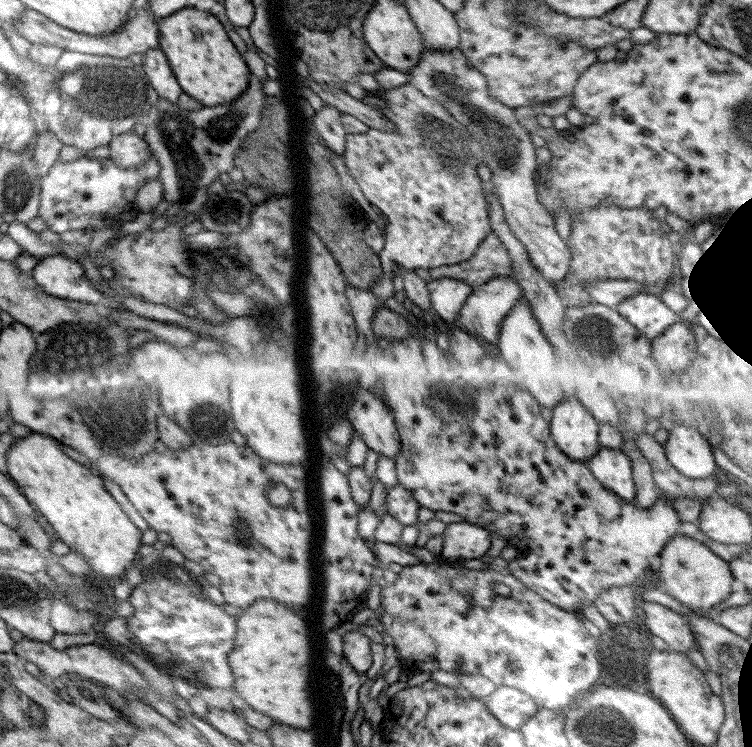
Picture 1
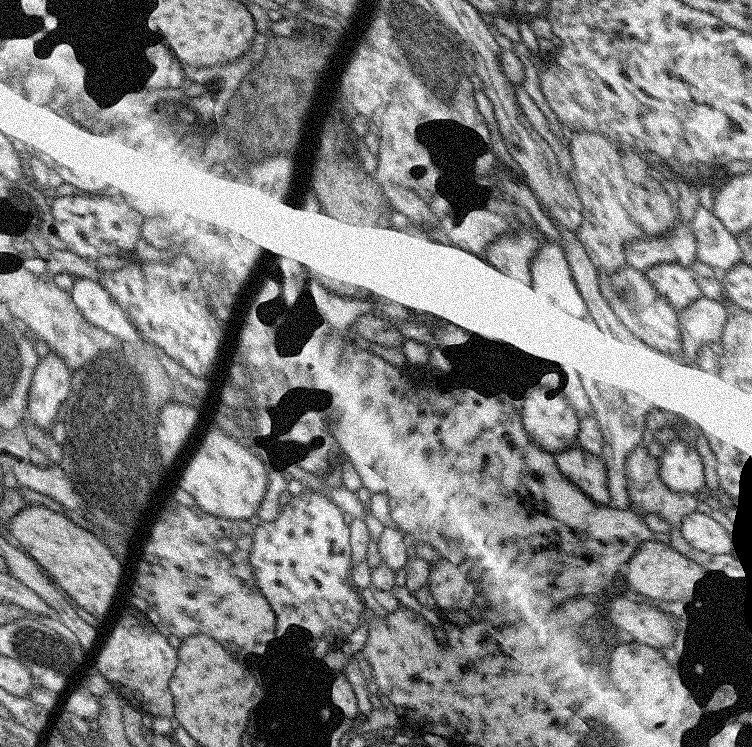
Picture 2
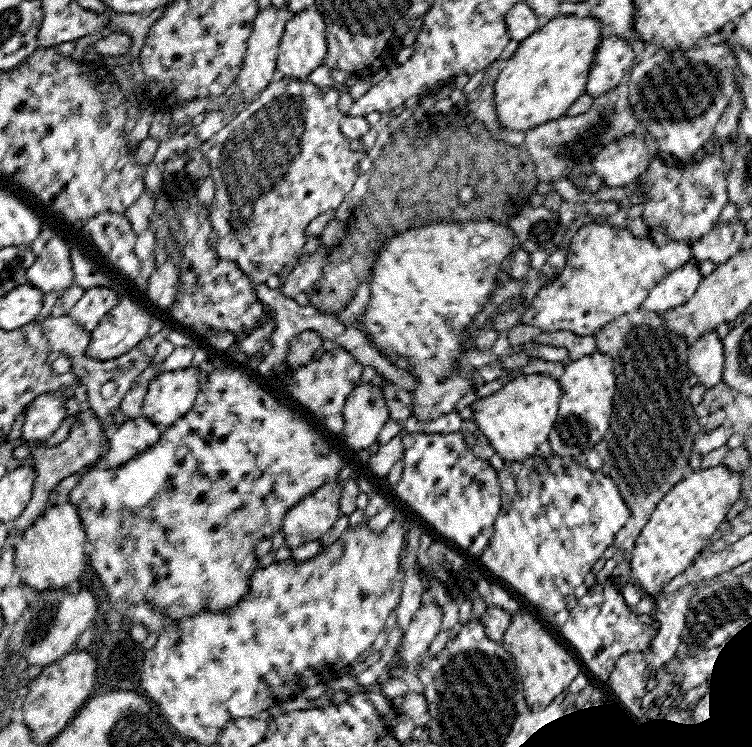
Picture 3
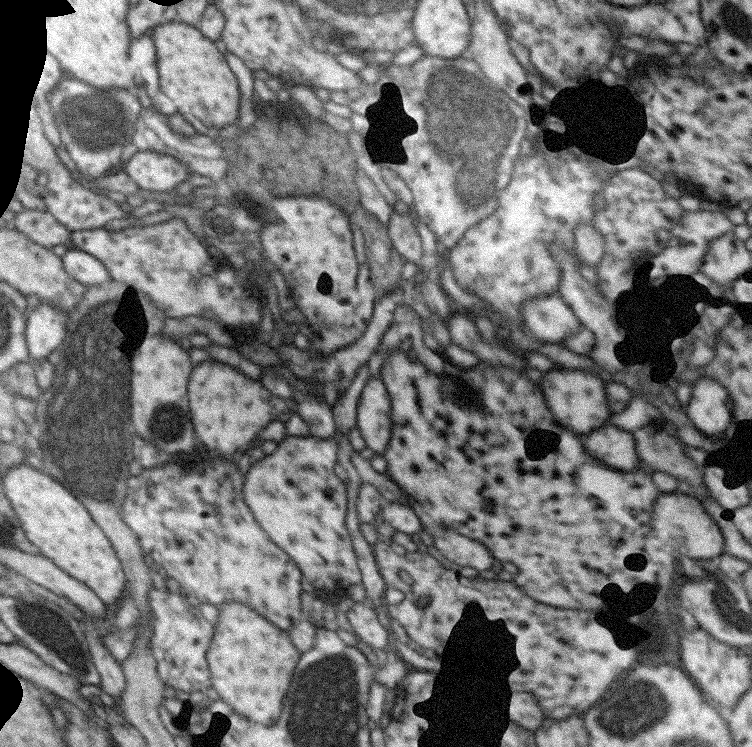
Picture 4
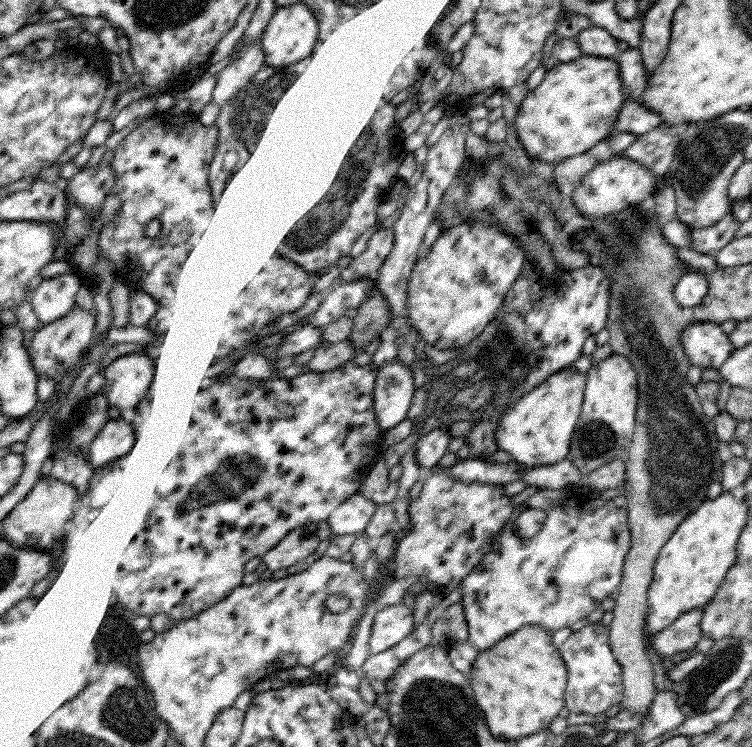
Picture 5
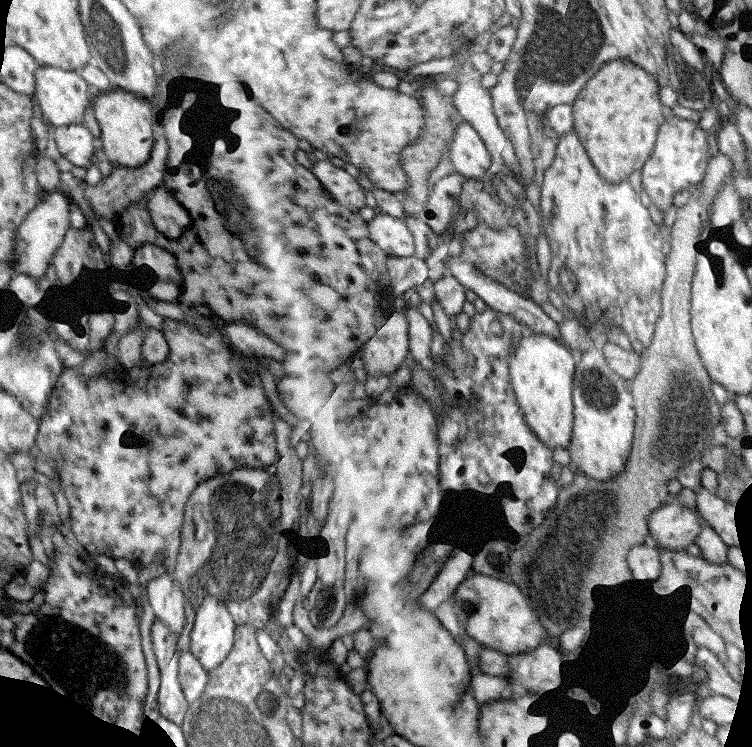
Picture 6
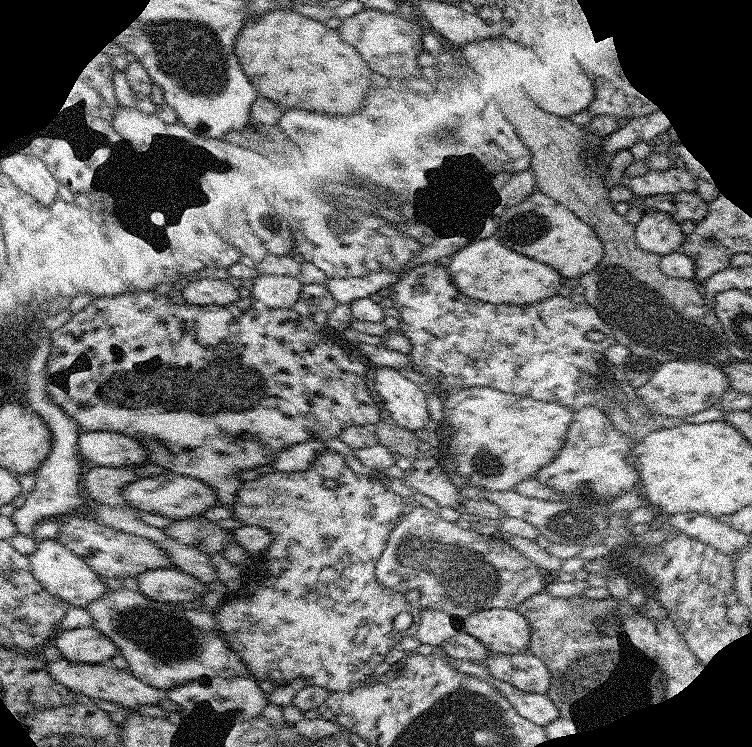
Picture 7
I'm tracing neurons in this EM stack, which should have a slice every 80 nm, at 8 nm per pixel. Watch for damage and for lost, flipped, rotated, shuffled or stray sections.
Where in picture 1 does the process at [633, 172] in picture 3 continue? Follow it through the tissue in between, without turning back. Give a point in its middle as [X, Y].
[129, 150]

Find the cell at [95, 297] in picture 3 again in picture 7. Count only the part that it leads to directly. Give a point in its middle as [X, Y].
[170, 586]

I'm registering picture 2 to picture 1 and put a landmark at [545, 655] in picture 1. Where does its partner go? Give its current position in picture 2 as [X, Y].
[544, 710]

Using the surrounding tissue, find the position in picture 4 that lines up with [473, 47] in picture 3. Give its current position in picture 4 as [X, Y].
[250, 41]

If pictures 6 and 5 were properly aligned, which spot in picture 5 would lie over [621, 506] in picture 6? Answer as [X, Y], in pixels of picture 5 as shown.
[648, 335]

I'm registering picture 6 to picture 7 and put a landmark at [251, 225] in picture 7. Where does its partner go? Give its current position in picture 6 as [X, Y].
[432, 185]

